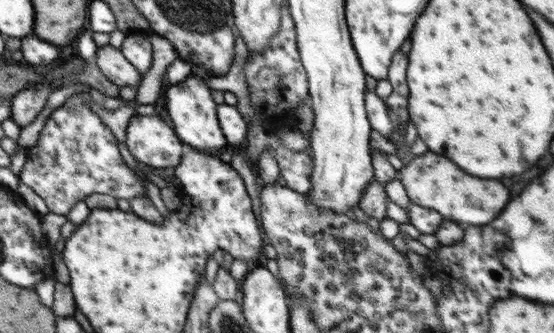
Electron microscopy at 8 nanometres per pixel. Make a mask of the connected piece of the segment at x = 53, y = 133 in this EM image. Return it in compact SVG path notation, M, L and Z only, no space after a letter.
M80 92L65 100L63 106L56 108L48 116L40 131L38 144L26 156L26 162L20 170L19 182L30 186L38 196L41 196L50 213L64 216L72 211L74 204L80 201L84 202L88 195L94 195L96 192L126 200L134 197L147 197L144 192L144 182L148 181L148 177L140 178L134 170L124 163L110 125L104 123L102 116L92 110L92 102L94 101L88 92Z

